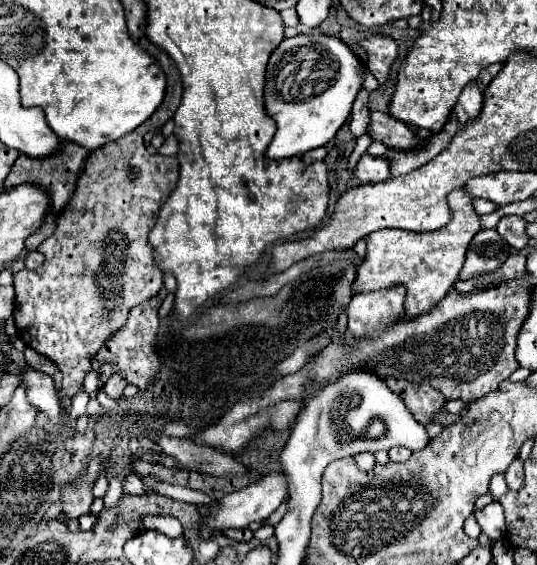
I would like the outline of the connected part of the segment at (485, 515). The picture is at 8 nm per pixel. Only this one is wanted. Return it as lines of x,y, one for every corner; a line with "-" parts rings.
492,503
492,505
486,505
478,511
474,511
474,517
476,517
476,523
480,525
480,529
494,541
502,539
506,529
504,529
504,511
502,511
502,505
500,503

